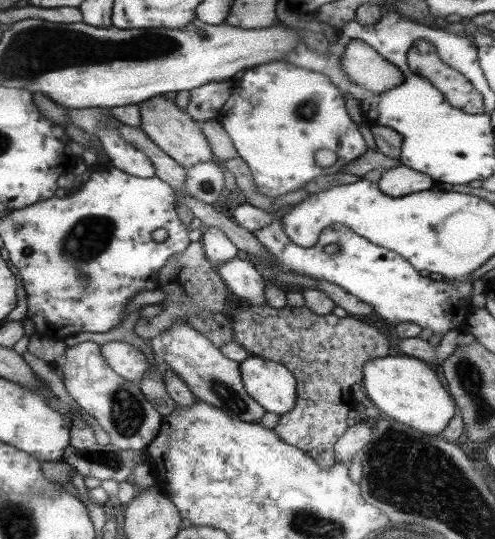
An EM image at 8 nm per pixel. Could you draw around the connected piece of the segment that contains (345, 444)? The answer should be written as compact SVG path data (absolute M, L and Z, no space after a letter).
M361 419L356 422L340 436L334 443L334 458L336 462L348 463L358 456L361 448L370 441L371 428Z

